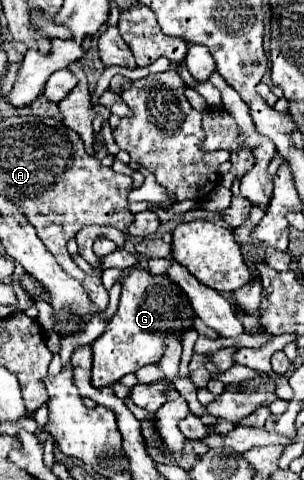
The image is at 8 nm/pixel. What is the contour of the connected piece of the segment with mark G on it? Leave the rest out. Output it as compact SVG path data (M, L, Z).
M129 269L121 279L123 291L119 309L107 323L105 333L93 343L93 387L111 387L127 373L157 363L165 351L165 339L173 333L181 335L187 325L193 325L193 309L183 291L169 281L167 275L151 275L147 269Z

